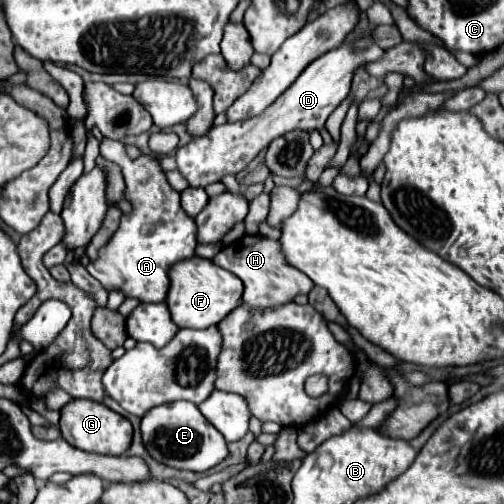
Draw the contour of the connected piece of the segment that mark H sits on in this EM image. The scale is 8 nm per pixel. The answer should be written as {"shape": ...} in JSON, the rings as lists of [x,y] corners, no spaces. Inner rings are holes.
{"shape":[[[242,236],[240,240],[224,246],[214,258],[214,264],[220,268],[232,272],[238,276],[244,284],[244,296],[242,302],[254,308],[274,308],[278,304],[292,302],[298,294],[308,294],[312,290],[312,280],[290,266],[282,254],[282,246],[276,240],[270,240],[266,236]]]}

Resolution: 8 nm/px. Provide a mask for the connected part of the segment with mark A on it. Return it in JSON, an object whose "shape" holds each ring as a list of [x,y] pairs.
{"shape":[[[110,138],[100,140],[100,154],[122,168],[122,176],[126,182],[124,198],[132,204],[132,212],[120,218],[118,230],[98,250],[98,258],[92,260],[86,266],[86,270],[108,292],[122,290],[126,298],[136,298],[140,302],[164,302],[170,286],[168,280],[170,266],[194,256],[196,250],[194,218],[190,218],[182,210],[180,194],[168,184],[158,158],[140,154],[136,160],[130,160],[124,152],[124,144]]]}

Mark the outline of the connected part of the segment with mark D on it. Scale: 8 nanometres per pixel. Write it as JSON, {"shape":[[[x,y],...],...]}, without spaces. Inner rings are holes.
{"shape":[[[342,44],[336,50],[326,52],[316,58],[312,64],[304,68],[304,72],[296,78],[296,82],[274,100],[260,116],[248,118],[244,122],[226,122],[222,126],[214,126],[206,136],[190,140],[186,146],[176,150],[176,162],[182,176],[190,182],[190,186],[202,186],[220,182],[228,174],[242,172],[248,162],[252,162],[260,150],[264,150],[274,138],[290,130],[320,130],[326,118],[338,108],[338,104],[348,96],[354,70],[364,62],[374,62],[382,58],[384,50],[378,46],[370,46],[364,52],[354,52],[352,44]]]}

